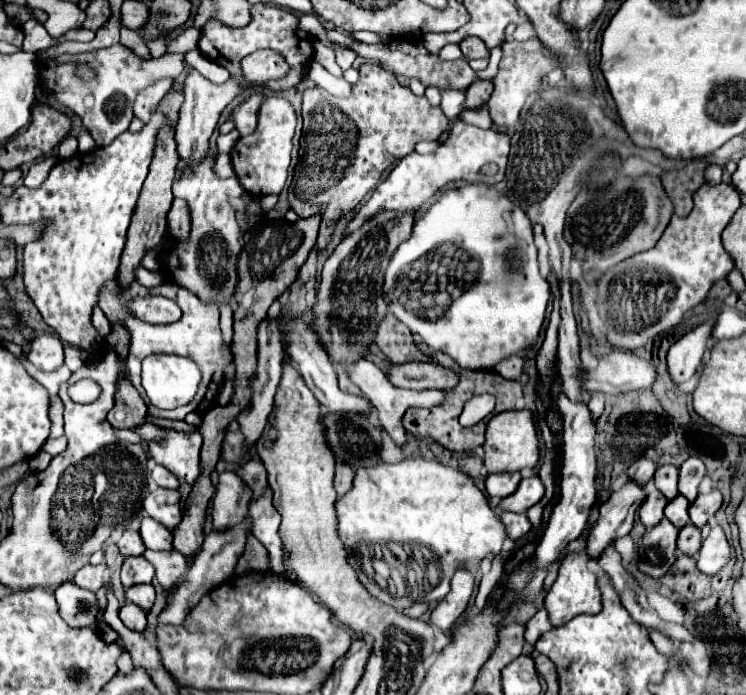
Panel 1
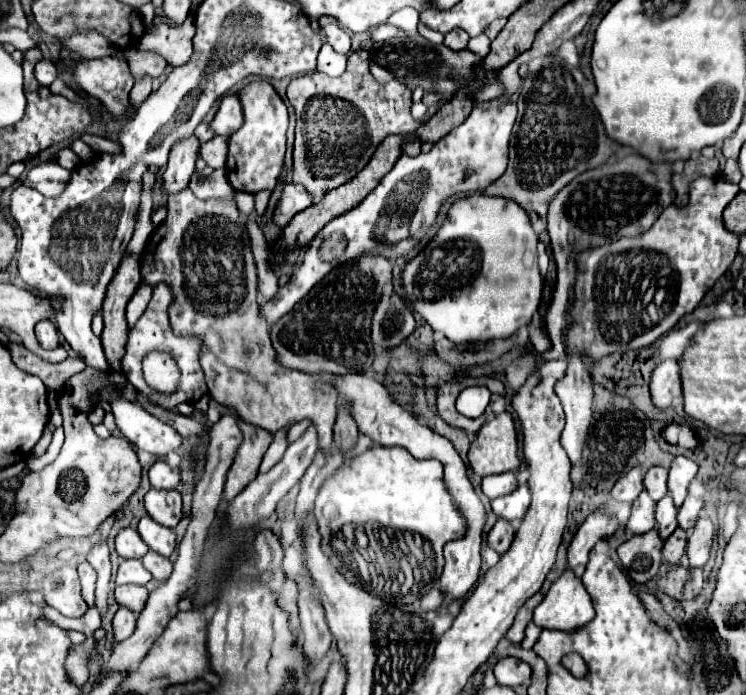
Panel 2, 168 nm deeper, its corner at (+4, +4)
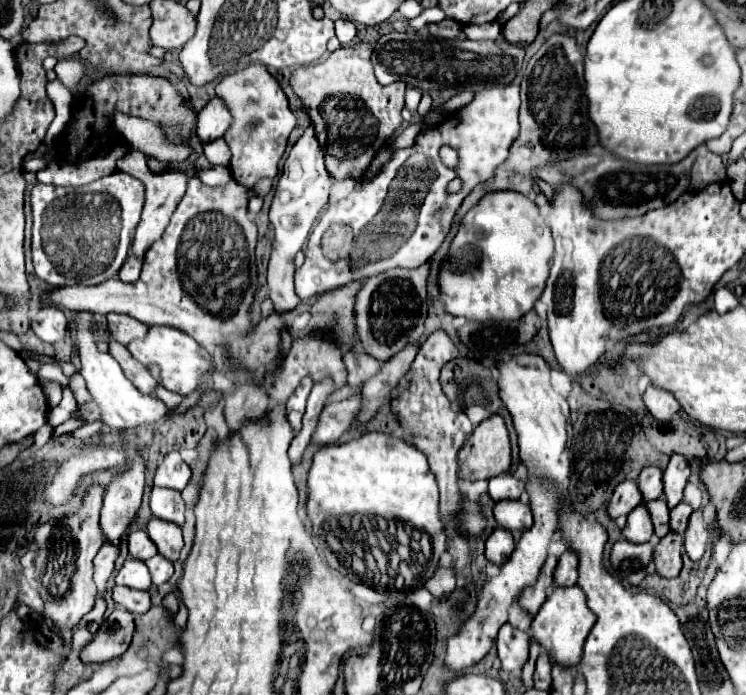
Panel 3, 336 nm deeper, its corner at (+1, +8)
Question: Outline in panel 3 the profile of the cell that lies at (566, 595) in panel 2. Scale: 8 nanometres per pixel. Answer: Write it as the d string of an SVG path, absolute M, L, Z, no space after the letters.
M578 586L554 588L532 620L534 640L548 652L552 662L556 662L562 668L572 668L580 662L582 646L584 646L584 640L586 640L590 628L594 626L594 620L596 620L596 616L586 606L586 596Z

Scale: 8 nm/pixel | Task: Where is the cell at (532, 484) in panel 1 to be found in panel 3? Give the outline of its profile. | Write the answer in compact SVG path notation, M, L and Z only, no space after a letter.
M504 500L494 506L494 518L502 528L514 530L528 530L532 526L532 512L530 506L520 500Z

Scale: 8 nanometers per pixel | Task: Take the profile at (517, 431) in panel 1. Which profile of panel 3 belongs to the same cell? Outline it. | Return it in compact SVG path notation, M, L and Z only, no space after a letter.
M494 414L480 422L458 452L460 480L490 480L510 468L510 438L504 418Z

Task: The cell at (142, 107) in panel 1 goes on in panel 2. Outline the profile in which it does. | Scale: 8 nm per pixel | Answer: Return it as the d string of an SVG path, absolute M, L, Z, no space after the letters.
M127 48L125 58L135 80L143 80L145 76L151 76L155 80L169 66L163 56L157 56L157 52L143 52L139 48Z

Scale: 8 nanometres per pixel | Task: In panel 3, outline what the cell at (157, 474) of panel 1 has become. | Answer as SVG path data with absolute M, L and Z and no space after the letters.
M170 452L162 464L156 470L154 476L154 486L162 486L162 488L174 488L174 490L184 490L188 480L190 480L192 472L190 466L180 458L178 452Z

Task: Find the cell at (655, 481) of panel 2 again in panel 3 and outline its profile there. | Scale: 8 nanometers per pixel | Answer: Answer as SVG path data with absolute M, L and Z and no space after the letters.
M656 466L644 468L636 482L638 482L644 502L658 500L662 496L662 470L660 468L656 468Z

